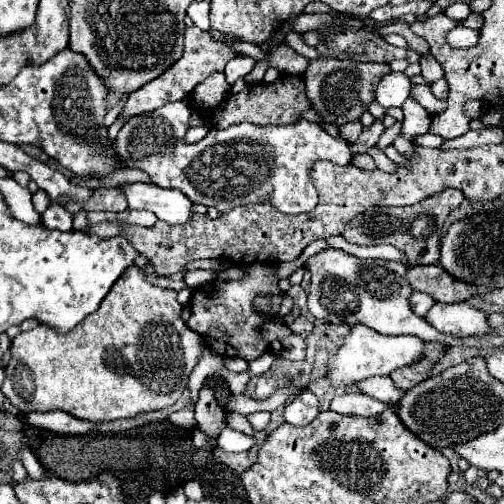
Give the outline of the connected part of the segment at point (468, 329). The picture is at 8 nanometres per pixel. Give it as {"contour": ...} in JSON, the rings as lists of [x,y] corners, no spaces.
{"contour":[[[468,302],[460,304],[434,304],[426,320],[442,334],[452,334],[456,338],[466,338],[474,334],[486,334],[488,332],[488,320],[486,314],[472,308]]]}

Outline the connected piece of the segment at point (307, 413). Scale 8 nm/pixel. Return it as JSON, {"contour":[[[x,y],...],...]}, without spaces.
{"contour":[[[304,388],[290,404],[286,404],[284,420],[294,426],[306,426],[312,418],[318,416],[318,398],[314,392]]]}

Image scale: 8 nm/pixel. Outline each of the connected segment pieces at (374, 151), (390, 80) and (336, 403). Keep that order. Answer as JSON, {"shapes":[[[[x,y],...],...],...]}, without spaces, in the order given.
{"shapes":[[[[378,146],[368,148],[368,154],[374,158],[378,170],[384,170],[384,172],[394,172],[394,170],[396,170],[396,164],[394,164],[394,162],[384,154],[384,150],[380,150]]],[[[390,72],[376,84],[376,102],[384,108],[402,106],[404,100],[410,96],[410,80],[402,72]]],[[[342,394],[342,396],[336,396],[330,404],[330,410],[346,416],[374,416],[386,408],[390,406],[366,394]]]]}

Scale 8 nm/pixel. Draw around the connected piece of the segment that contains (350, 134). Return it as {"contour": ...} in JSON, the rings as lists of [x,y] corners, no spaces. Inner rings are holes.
{"contour":[[[352,120],[352,122],[342,124],[338,132],[340,132],[340,136],[342,136],[344,140],[348,140],[348,142],[356,142],[358,136],[360,136],[360,132],[362,132],[362,124],[360,124],[360,120]]]}

